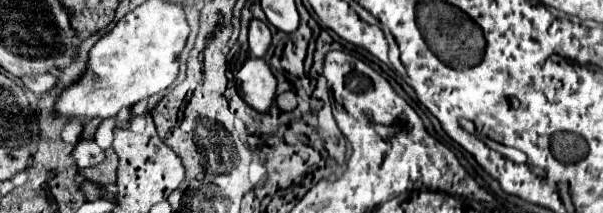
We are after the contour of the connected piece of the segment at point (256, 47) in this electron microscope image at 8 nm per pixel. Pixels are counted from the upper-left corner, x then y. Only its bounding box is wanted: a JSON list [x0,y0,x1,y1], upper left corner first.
[249,18,271,56]

